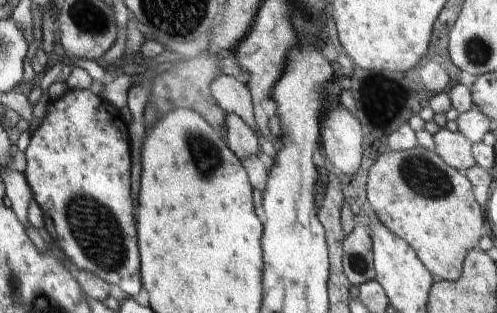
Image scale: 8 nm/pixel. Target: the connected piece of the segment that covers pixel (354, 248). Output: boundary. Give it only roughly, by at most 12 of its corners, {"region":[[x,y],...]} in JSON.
{"region":[[368,227],[344,235],[342,269],[350,285],[376,279]]}

